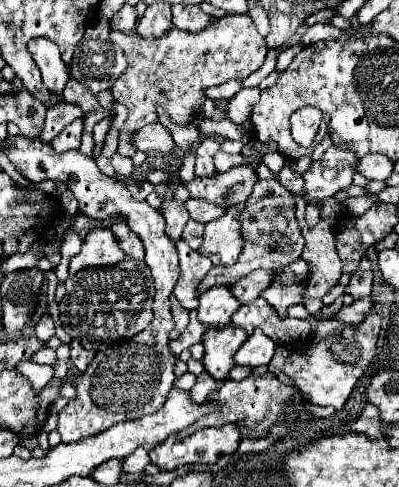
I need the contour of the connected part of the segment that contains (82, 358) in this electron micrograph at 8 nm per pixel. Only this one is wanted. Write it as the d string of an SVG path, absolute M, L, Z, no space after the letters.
M77 339L71 341L71 363L77 367L77 371L85 371L85 367L95 357L95 351L87 351Z

